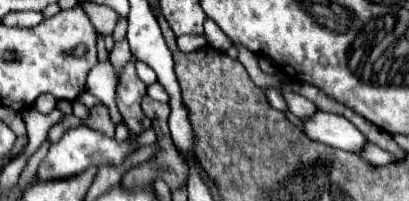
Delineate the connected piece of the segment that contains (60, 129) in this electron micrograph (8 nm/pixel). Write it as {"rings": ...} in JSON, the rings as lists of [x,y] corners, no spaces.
{"rings":[[[68,115],[64,121],[60,121],[60,123],[56,123],[54,127],[50,127],[50,131],[48,131],[48,137],[46,137],[46,141],[48,143],[56,143],[60,137],[62,137],[62,133],[68,129],[68,127],[72,127],[74,123],[72,123],[72,115]]]}

